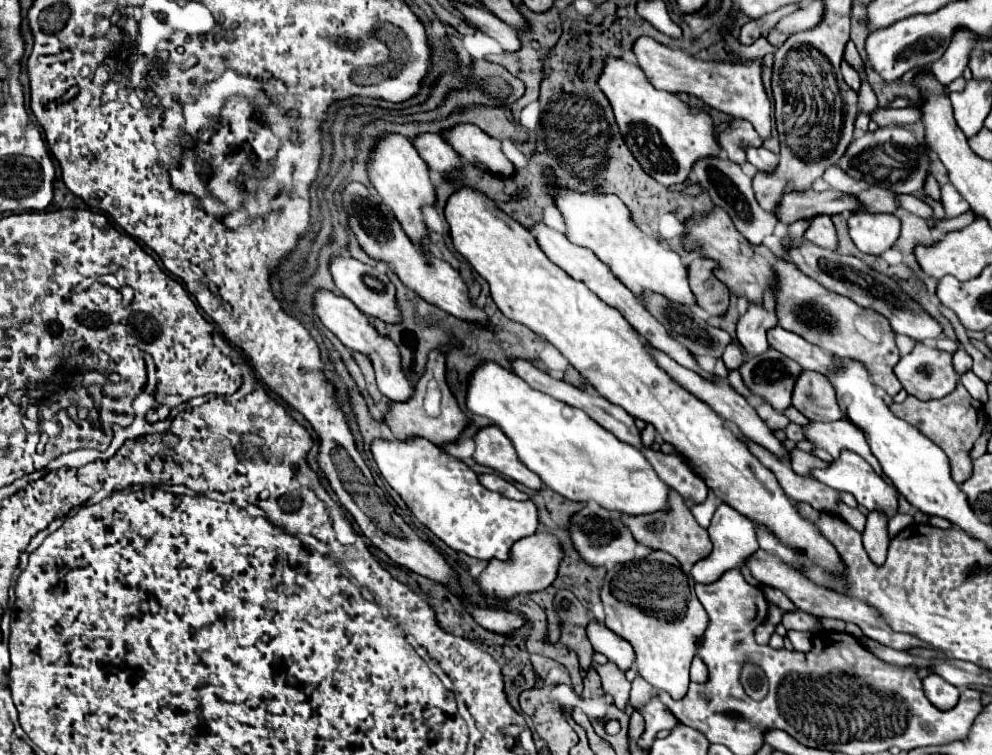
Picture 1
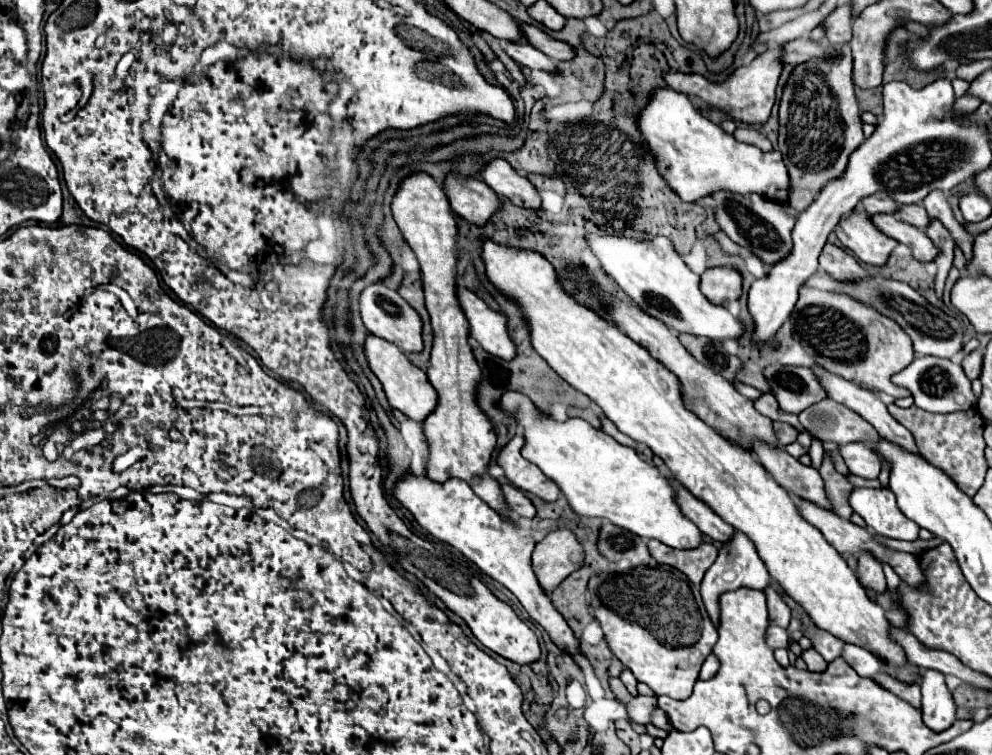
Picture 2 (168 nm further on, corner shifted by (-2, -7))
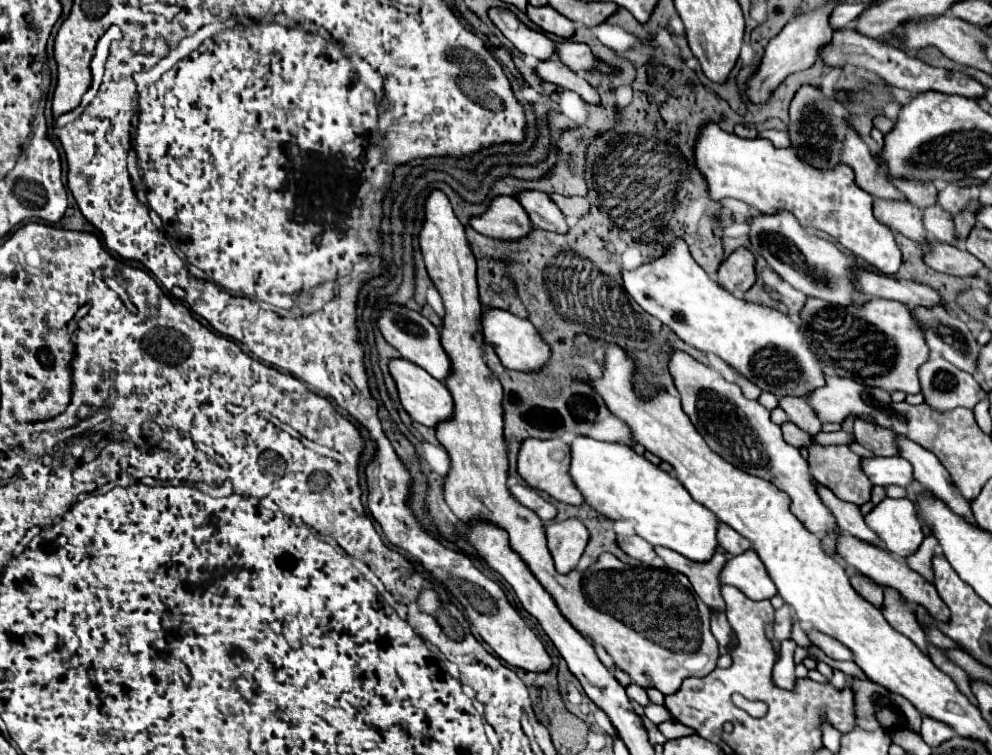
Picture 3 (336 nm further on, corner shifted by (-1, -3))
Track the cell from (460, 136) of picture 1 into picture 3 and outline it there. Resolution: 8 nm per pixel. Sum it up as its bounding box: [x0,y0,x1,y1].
[519,192,569,234]

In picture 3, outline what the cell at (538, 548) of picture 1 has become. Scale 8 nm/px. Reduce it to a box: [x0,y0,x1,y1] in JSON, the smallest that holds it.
[547,518,589,574]

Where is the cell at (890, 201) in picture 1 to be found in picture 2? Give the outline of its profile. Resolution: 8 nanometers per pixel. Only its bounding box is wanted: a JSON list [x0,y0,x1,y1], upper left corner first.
[894,204,930,228]

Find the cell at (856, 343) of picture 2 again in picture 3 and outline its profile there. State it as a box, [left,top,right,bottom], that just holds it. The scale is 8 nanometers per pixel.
[801,298,931,394]

